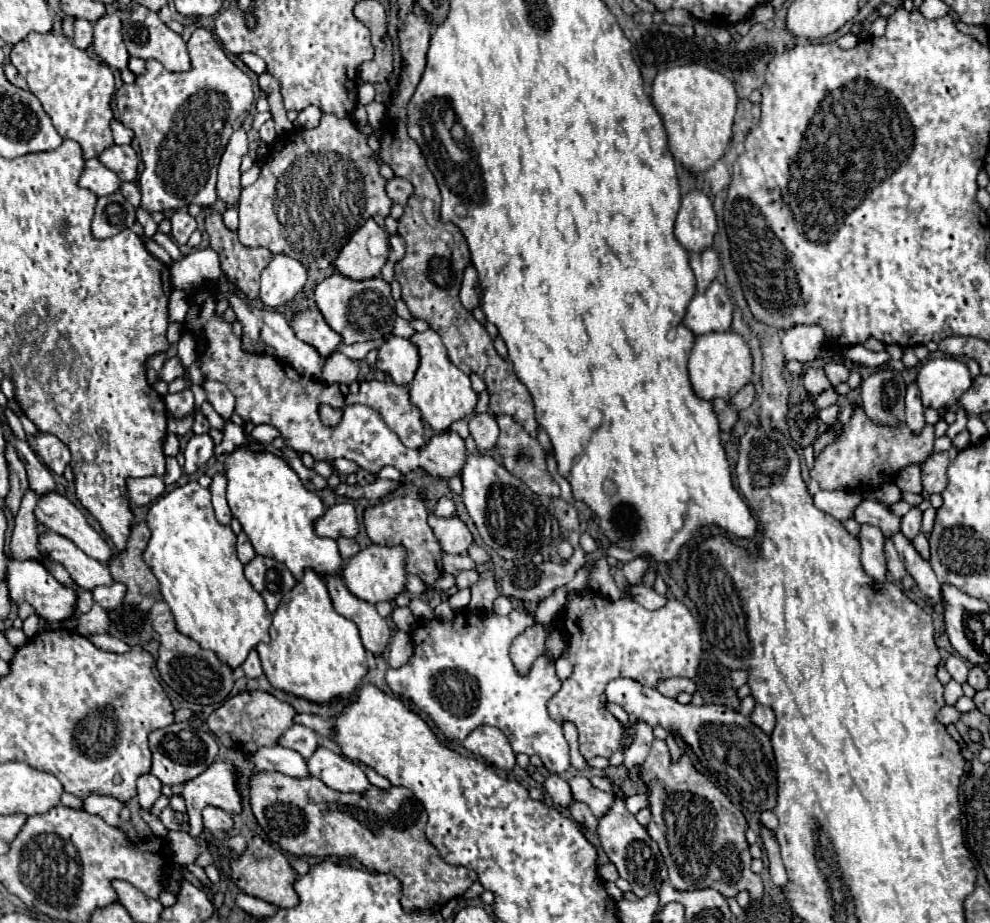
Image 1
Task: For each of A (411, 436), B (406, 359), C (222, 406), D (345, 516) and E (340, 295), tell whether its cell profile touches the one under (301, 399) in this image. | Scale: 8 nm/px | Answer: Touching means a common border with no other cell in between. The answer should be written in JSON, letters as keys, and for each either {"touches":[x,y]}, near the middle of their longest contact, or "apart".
{"A":{"touches":[384,422]},"B":"apart","C":{"touches":[227,387]},"D":"apart","E":"apart"}

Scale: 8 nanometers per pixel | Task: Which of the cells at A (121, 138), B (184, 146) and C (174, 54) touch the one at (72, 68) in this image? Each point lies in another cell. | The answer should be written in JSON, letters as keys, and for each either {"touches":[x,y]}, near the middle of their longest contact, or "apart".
{"A":{"touches":[111,130]},"B":{"touches":[112,103]},"C":"apart"}

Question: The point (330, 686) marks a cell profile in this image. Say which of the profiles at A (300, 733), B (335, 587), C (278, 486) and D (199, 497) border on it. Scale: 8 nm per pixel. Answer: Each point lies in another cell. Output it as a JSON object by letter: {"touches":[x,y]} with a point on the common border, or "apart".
{"A":"apart","B":{"touches":[342,614]},"C":{"touches":[312,570]},"D":{"touches":[268,632]}}

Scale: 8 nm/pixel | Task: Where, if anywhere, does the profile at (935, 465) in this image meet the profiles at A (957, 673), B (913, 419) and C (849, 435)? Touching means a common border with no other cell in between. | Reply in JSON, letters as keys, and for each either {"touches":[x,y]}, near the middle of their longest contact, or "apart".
{"A":"apart","B":"apart","C":{"touches":[926,458]}}

